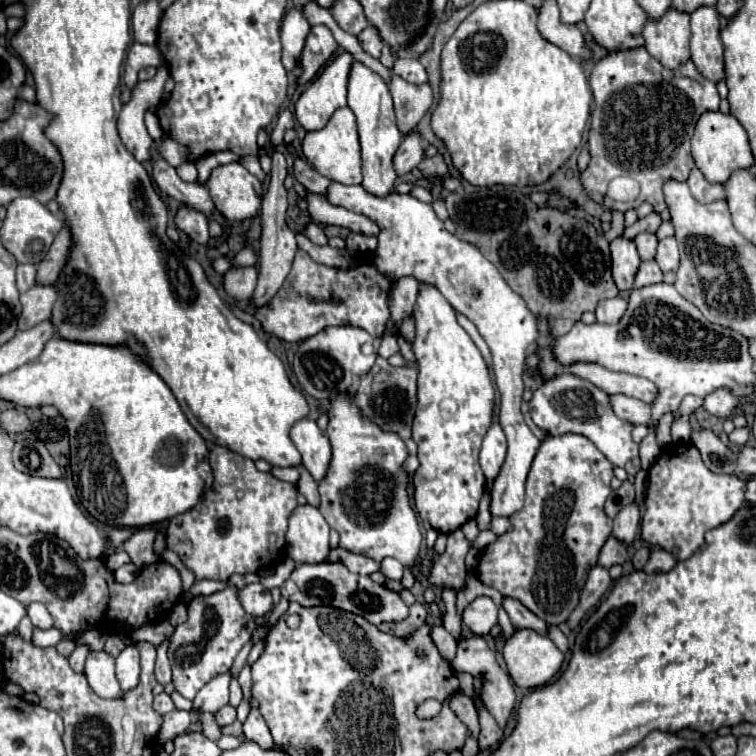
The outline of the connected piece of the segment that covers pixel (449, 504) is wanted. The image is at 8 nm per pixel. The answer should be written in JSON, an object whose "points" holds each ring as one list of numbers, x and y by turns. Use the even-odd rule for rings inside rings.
{"points":[[420,284,418,300,414,306,416,320,416,340,414,354,420,366,418,372,418,402,412,418,412,438,418,444,418,460,420,468,412,476,414,486,414,506,422,520,428,520,430,526,442,534,450,534,458,530,464,522,472,520,478,512,480,496,484,494,484,474,478,464,478,452,486,430,492,424,494,412,494,386,490,380,488,366,464,332,464,328,456,322,456,312,448,304,448,300,430,284]]}

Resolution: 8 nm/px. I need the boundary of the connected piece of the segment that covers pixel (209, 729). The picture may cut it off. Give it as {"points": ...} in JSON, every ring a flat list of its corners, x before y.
{"points":[[192,710,192,714,194,714,194,720,198,720,198,722,202,724,202,734,204,734,206,738,218,740,218,738,222,736,222,732,220,732,220,728,218,728,218,724,214,722,214,716,212,716,210,712,196,712,196,710]]}

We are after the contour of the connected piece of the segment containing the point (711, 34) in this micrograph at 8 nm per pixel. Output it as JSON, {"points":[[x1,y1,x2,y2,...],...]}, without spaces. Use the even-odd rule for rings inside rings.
{"points":[[700,6,690,14,692,38,690,52,704,78,718,82,724,78,724,46,720,40,718,12,712,6]]}

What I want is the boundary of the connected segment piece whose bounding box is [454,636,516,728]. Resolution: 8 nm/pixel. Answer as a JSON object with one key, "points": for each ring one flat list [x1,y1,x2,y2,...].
{"points":[[472,636,472,638,460,640,458,642,458,652,456,652,456,658,454,658,454,670,468,672,468,674,472,674,474,678,480,680,480,684,482,684,480,698,482,698,484,706,490,710,490,714,496,718,500,728,504,728,504,724,506,724,506,720,508,720,508,716,514,708,516,694,514,694,514,684,512,684,508,672,500,668,496,652,490,648,488,640,484,636]]}

